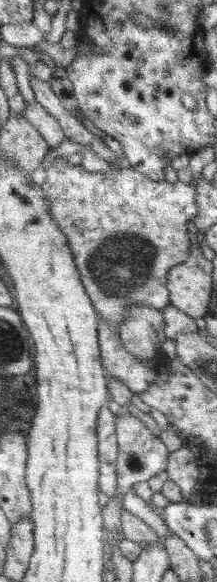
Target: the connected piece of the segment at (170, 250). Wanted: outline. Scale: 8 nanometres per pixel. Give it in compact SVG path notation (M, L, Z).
M31 68L30 76L35 100L59 122L66 139L90 147L99 158L116 167L109 173L89 173L78 162L59 156L49 169L45 169L47 178L41 191L49 203L49 215L53 216L53 221L65 235L67 247L73 251L81 283L95 315L103 318L118 333L121 320L131 307L143 305L163 311L170 304L168 271L189 257L191 239L187 224L197 216L197 191L193 185L183 181L176 184L157 182L131 167L119 168L116 153L71 115L53 93L50 83L32 75Z

